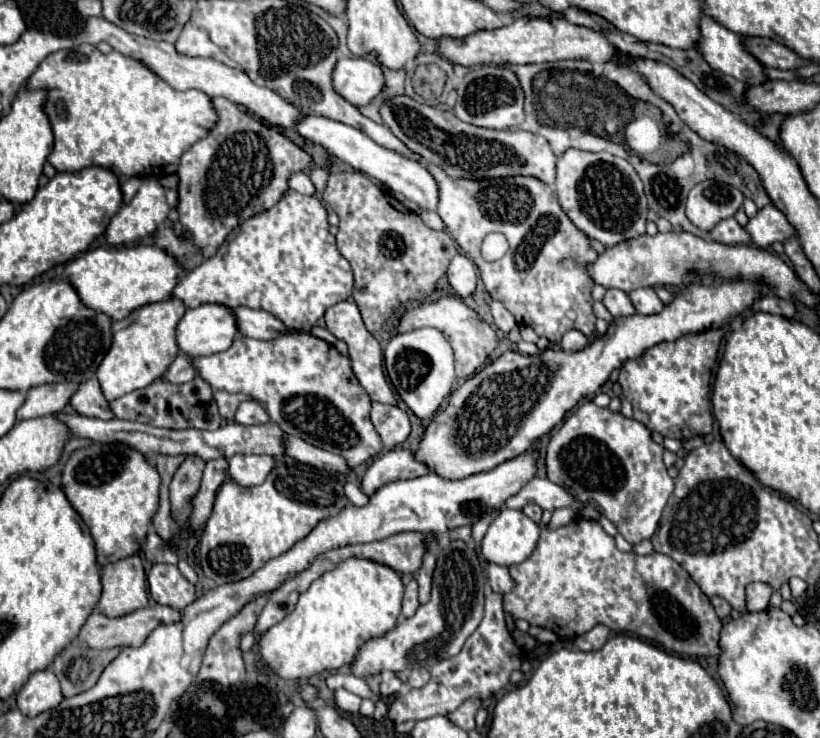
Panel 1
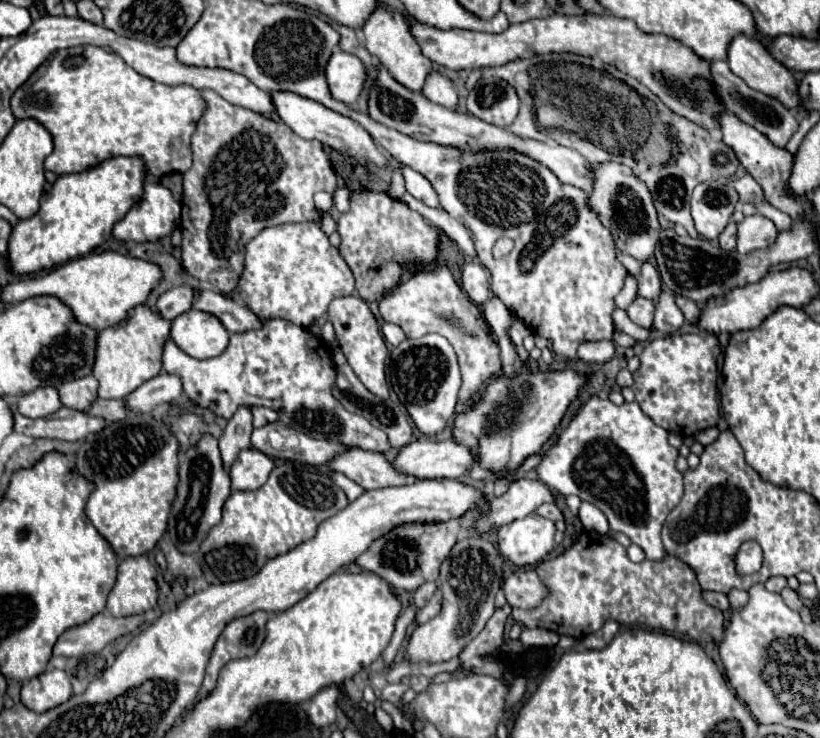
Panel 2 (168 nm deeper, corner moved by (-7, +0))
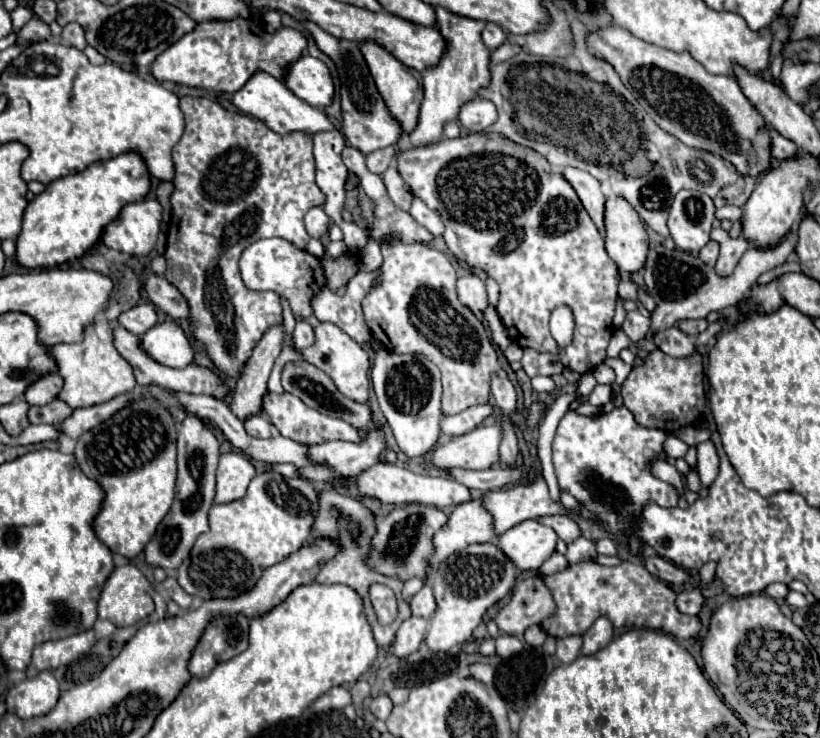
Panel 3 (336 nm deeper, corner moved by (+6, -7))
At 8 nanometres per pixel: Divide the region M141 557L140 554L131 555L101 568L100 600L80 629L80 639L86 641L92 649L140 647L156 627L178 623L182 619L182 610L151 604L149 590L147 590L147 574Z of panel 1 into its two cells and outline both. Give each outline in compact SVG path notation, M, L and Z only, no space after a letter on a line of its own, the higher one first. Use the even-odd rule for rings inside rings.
M131 555L101 568L102 591L96 609L106 617L123 617L151 605L141 557Z
M151 604L144 609L137 609L137 611L129 613L129 615L116 618L106 617L106 615L95 609L86 618L86 623L80 629L80 639L86 641L92 649L107 650L111 647L140 647L146 642L146 638L156 627L178 623L182 617L182 610L159 604Z

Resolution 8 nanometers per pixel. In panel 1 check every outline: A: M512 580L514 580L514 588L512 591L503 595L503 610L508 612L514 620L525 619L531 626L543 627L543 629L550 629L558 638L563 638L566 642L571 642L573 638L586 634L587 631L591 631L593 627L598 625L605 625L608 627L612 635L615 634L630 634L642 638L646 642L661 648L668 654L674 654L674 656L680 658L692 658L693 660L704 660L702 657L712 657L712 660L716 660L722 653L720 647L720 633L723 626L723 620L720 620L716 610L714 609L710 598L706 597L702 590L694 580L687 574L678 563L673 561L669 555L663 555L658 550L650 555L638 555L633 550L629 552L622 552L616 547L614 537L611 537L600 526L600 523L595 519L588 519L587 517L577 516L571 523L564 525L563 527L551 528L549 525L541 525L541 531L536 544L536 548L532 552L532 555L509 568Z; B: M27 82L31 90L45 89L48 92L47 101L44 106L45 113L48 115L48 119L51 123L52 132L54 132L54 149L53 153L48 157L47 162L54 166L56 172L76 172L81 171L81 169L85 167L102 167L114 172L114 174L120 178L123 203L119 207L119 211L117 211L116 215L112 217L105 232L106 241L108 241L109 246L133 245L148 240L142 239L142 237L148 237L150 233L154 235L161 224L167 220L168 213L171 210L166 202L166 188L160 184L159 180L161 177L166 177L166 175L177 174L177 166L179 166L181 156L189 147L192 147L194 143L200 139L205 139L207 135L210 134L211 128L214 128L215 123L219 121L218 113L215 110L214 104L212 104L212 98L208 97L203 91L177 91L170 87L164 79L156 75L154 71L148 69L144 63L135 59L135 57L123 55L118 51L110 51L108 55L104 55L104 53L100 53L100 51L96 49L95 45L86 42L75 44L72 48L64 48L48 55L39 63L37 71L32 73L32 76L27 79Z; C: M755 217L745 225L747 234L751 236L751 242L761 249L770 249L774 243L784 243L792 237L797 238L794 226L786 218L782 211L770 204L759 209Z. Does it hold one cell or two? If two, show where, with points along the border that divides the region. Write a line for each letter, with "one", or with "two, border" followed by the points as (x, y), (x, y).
A: one
B: two, border (120, 179), (135, 175), (155, 176), (159, 179)
C: one

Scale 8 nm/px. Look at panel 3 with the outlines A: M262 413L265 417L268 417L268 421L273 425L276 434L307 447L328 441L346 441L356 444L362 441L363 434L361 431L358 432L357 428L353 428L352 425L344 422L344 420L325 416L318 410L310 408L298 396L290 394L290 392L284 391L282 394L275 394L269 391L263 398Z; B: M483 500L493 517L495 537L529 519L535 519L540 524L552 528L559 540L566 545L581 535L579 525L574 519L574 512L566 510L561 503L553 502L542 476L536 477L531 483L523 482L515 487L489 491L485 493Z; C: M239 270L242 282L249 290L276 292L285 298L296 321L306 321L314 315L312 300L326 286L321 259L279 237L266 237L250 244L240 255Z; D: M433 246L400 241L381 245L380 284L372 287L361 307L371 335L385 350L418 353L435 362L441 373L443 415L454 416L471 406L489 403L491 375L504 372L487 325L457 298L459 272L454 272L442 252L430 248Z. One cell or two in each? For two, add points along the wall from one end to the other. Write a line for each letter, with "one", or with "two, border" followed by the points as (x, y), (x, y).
A: one
B: two, border (573, 516), (558, 513), (539, 515), (534, 518)
C: one
D: one

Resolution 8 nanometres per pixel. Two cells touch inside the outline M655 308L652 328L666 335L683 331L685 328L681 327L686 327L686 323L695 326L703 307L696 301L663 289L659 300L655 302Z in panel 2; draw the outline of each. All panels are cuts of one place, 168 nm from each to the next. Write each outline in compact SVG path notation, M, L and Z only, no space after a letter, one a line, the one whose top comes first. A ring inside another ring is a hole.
M662 290L659 300L655 302L655 314L653 326L655 330L663 334L675 334L686 327L686 319L682 311L677 307L672 291Z
M674 294L674 299L677 307L679 307L679 310L685 316L687 325L691 323L692 326L695 326L701 317L703 307L697 304L696 301L692 301L678 294Z

